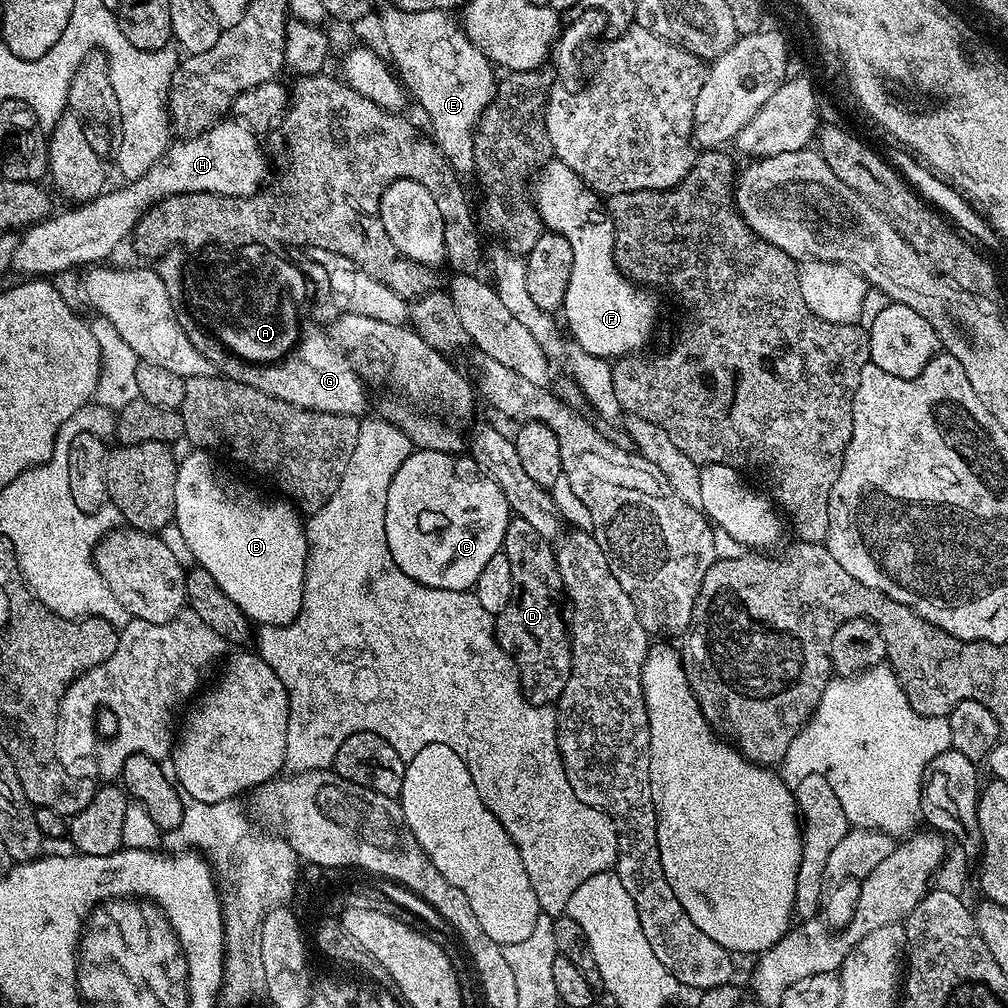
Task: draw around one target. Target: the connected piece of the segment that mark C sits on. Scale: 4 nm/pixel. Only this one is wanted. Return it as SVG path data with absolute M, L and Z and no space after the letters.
M414 450L398 466L398 474L394 474L386 494L386 542L394 562L422 586L463 592L475 589L486 562L504 546L504 529L498 524L496 528L496 511L502 508L501 500L498 482L485 474L471 455Z

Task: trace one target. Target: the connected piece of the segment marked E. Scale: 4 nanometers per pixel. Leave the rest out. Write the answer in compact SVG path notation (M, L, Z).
M395 6L379 13L384 31L382 44L388 47L387 55L395 71L405 89L410 90L411 99L413 96L428 115L436 147L456 173L465 174L476 167L476 126L496 93L498 75L488 55L465 34L461 21L452 16L453 13L448 10L404 12Z

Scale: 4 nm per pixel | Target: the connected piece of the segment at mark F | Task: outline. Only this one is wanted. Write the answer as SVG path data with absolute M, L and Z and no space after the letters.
M553 158L540 165L535 173L530 184L530 199L536 206L536 213L540 215L541 225L549 232L562 234L562 238L566 238L566 242L570 242L570 247L574 249L574 270L566 286L562 320L564 316L563 323L566 328L568 323L568 328L576 339L575 347L606 361L639 353L643 349L640 347L651 338L652 331L656 328L655 296L657 295L653 291L633 284L616 267L614 226L600 193L593 190L586 182L582 182L582 178L578 178L578 174L574 174L574 170L566 166L566 162Z

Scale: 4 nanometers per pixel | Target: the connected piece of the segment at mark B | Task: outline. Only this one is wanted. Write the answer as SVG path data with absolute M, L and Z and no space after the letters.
M194 450L186 459L177 463L174 526L182 534L184 545L192 551L192 560L208 571L210 578L214 578L221 590L247 614L249 621L257 625L264 624L260 626L286 625L300 613L302 606L304 571L308 557L305 521L287 499L267 500L259 496L250 485L223 472L219 462L207 450Z

